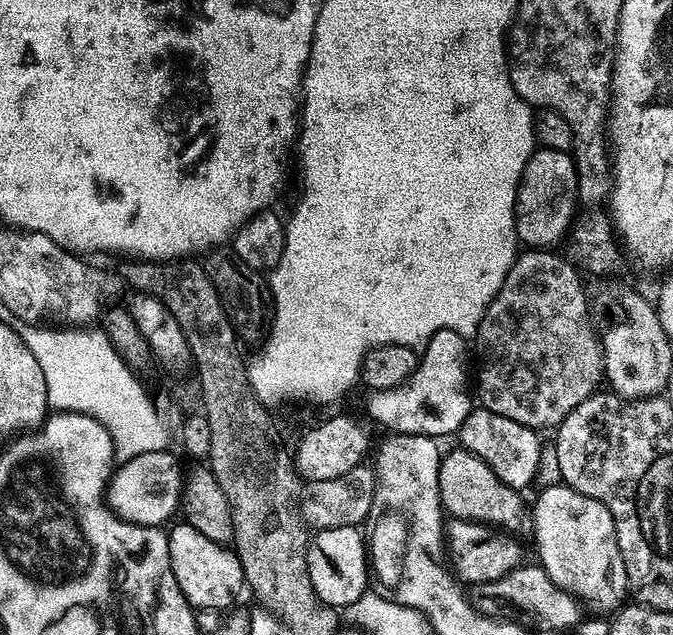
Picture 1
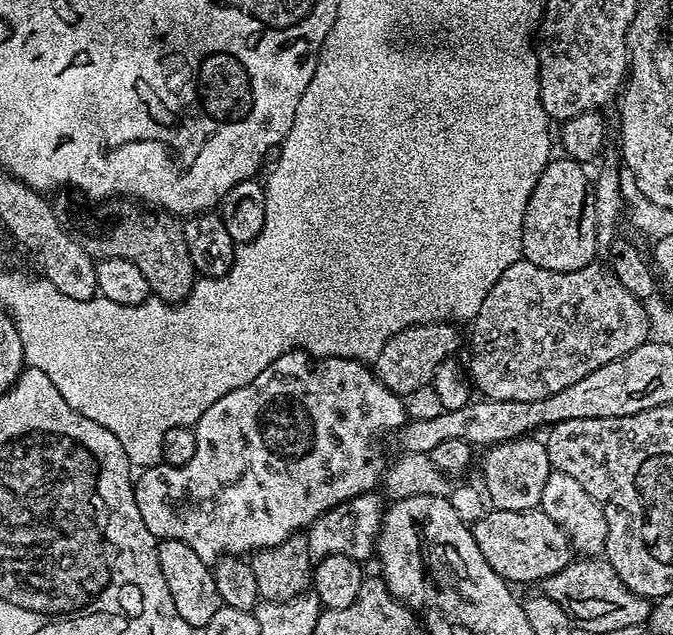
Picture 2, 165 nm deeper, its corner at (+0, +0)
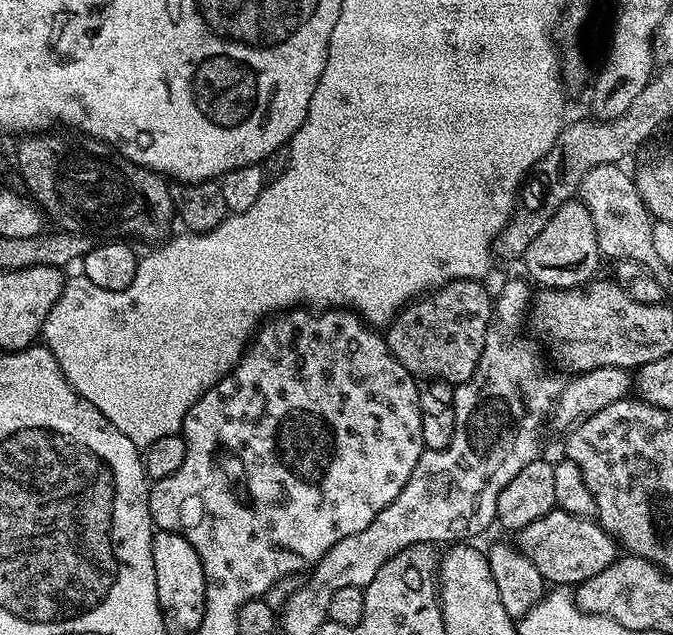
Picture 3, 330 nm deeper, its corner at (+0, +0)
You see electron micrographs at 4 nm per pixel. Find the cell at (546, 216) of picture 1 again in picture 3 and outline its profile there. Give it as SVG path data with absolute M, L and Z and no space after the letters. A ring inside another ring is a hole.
M573 198L557 210L554 218L550 218L550 222L542 230L542 234L538 234L534 242L530 242L522 264L528 267L527 275L545 289L579 288L597 275L596 267L599 266L600 260L602 261L602 253L598 238L595 237L590 212L579 199Z

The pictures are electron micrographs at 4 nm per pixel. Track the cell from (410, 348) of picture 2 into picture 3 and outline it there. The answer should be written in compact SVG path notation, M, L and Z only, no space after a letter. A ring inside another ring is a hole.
M451 280L448 284L441 284L439 288L431 289L423 298L413 299L397 315L396 319L386 328L386 339L388 351L406 370L417 378L425 378L428 382L445 380L458 385L466 382L470 374L478 366L478 358L484 349L488 327L492 324L492 313L494 311L494 300L483 288L480 280Z

